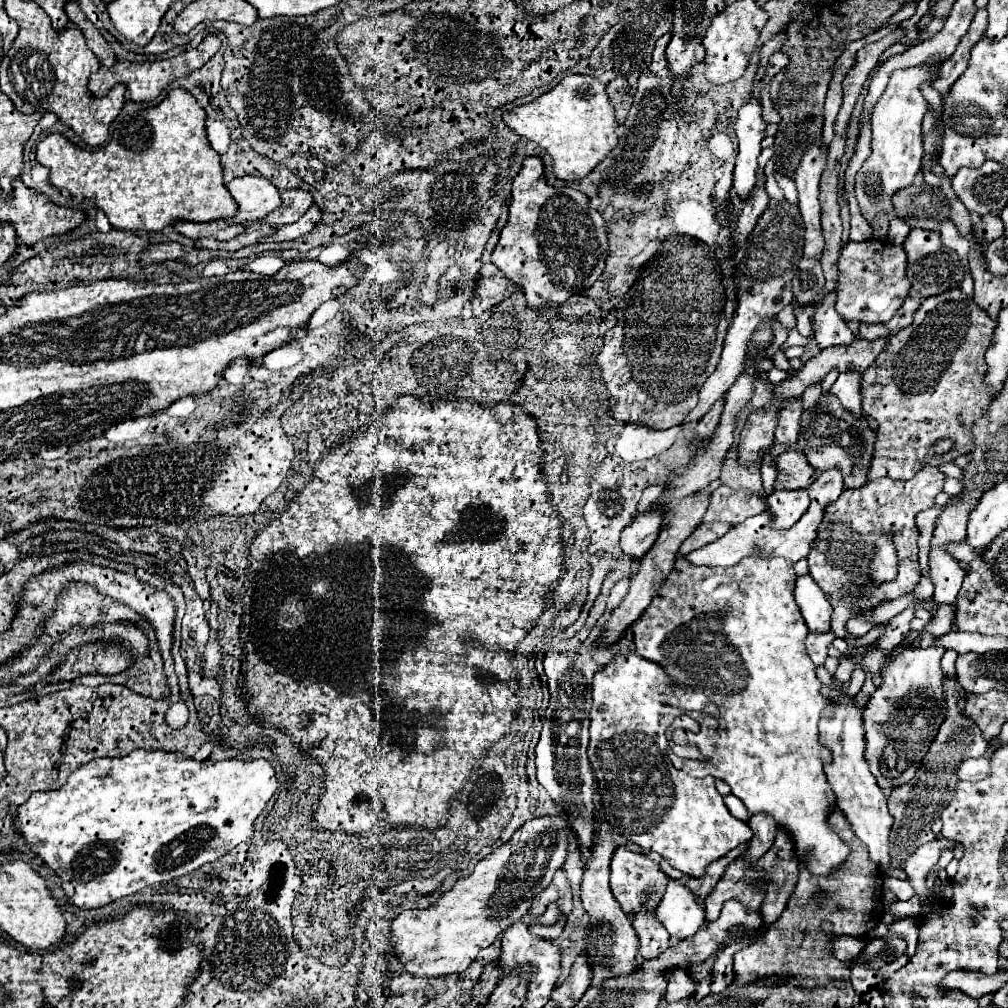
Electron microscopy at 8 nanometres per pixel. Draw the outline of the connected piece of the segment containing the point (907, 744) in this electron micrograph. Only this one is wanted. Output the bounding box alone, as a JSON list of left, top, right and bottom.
[864,648,946,792]

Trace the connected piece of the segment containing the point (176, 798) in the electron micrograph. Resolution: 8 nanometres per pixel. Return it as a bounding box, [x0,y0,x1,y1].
[16,748,276,908]

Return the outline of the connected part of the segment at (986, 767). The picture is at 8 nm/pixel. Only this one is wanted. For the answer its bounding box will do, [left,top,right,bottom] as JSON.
[958,756,990,782]

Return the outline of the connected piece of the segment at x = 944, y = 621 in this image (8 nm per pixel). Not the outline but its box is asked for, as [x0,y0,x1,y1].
[924,606,954,634]

